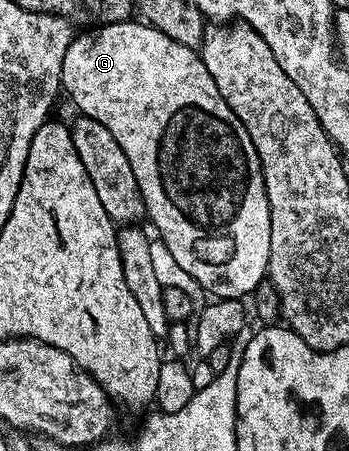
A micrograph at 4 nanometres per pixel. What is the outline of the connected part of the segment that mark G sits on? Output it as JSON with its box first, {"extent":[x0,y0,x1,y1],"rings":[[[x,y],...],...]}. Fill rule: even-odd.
{"extent":[61,20,271,299],"rings":[[[141,20],[95,26],[78,33],[67,48],[67,56],[63,56],[61,84],[64,93],[69,93],[70,100],[78,106],[78,111],[82,115],[90,117],[91,120],[97,120],[100,124],[105,125],[126,152],[135,174],[135,180],[138,181],[142,200],[145,202],[148,221],[153,221],[154,228],[161,233],[158,234],[160,241],[167,244],[167,248],[171,252],[171,256],[175,256],[179,268],[183,268],[183,272],[192,276],[202,291],[210,290],[214,299],[244,299],[245,294],[252,295],[266,281],[269,253],[271,252],[271,212],[267,204],[265,181],[259,164],[259,156],[255,152],[255,144],[251,140],[251,136],[247,136],[247,128],[243,128],[239,116],[235,116],[235,112],[231,112],[227,100],[223,100],[219,88],[215,88],[215,80],[211,80],[211,72],[207,72],[207,64],[203,64],[200,53],[192,46],[184,46],[171,40],[171,36],[159,32],[154,26]]]}

